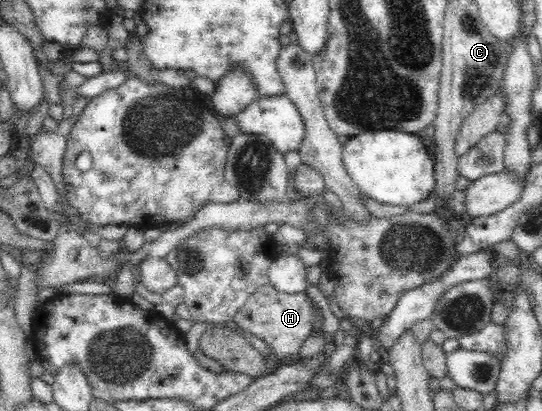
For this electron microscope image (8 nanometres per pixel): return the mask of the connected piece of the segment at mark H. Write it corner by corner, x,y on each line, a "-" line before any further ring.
269,282
263,287
258,287
257,291
247,298
245,305
233,317
231,326
239,328
240,332
247,331
264,340
268,344
269,350
277,358
282,358
282,356
290,356
290,354
298,355
298,348
302,346
302,342
308,336
315,334
313,327
319,317
313,318
312,312
313,308
310,307
306,293
278,292
276,287

